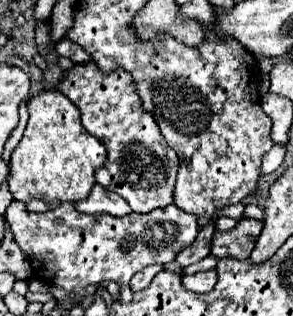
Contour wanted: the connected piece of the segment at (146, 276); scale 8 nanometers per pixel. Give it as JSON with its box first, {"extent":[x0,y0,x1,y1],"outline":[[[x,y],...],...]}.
{"extent":[129,266,163,292],"outline":[[[147,266],[147,268],[143,268],[139,274],[135,274],[135,276],[131,278],[131,282],[129,282],[129,288],[131,288],[133,292],[139,292],[139,290],[147,288],[147,286],[151,284],[153,276],[155,276],[157,272],[161,272],[161,270],[163,270],[161,266]]]}

